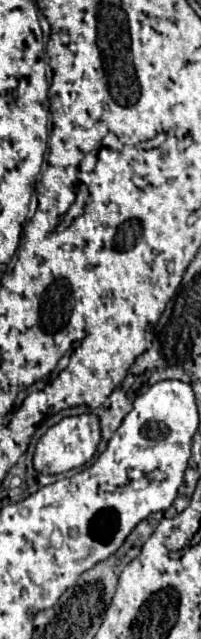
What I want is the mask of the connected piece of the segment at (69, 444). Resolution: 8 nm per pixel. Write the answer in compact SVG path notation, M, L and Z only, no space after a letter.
M80 414L80 416L68 416L56 426L52 426L38 442L36 454L34 454L34 468L42 474L62 474L74 468L84 466L92 460L96 454L100 442L100 422L94 414Z

